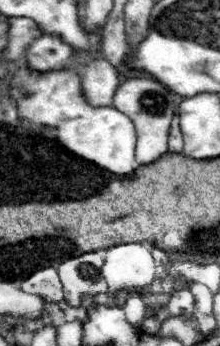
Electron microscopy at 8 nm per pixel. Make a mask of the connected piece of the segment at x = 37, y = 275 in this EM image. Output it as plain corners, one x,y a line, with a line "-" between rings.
55,267
37,269
27,279
21,281
21,289
27,293
45,297
45,301
63,301
63,289

